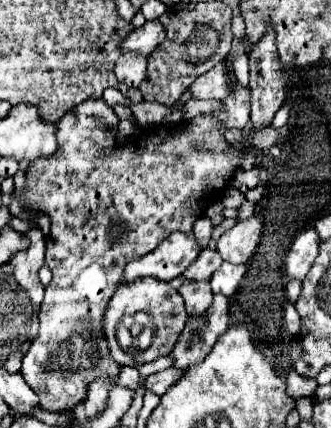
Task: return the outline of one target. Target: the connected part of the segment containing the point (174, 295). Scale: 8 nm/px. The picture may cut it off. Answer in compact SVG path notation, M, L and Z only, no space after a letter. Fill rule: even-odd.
M136 278L134 282L130 284L122 284L116 294L112 296L110 304L108 304L108 310L106 310L106 316L104 316L104 332L106 332L106 340L108 340L108 346L110 346L110 352L112 352L112 358L118 362L118 364L134 364L136 368L146 364L146 362L152 362L160 356L168 356L174 342L178 342L178 334L182 332L182 326L186 324L186 308L184 308L184 300L182 296L178 294L178 290L174 290L170 284L162 282L162 280L156 280L156 278ZM138 310L144 310L148 312L152 318L154 318L154 324L156 324L156 332L154 332L154 338L152 338L152 344L150 348L138 352L136 356L124 352L120 348L120 344L116 342L116 328L120 324L120 320L126 316L126 314L136 314Z

